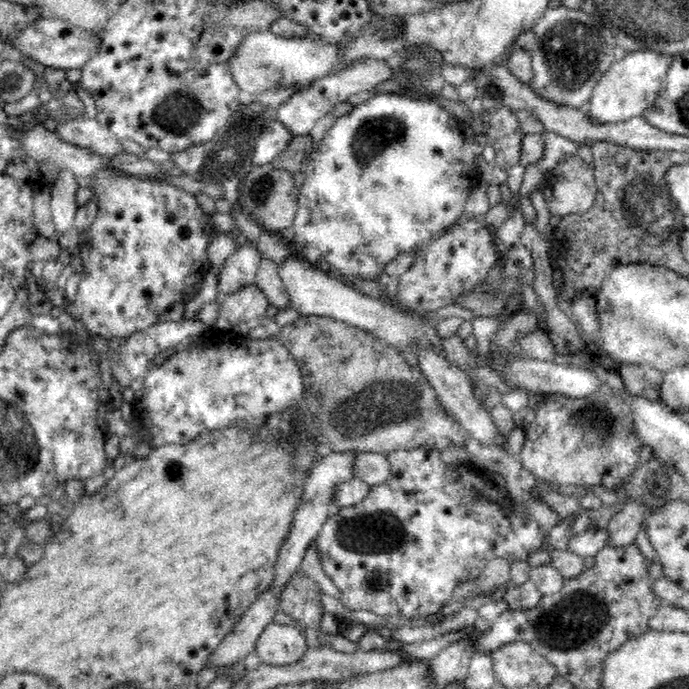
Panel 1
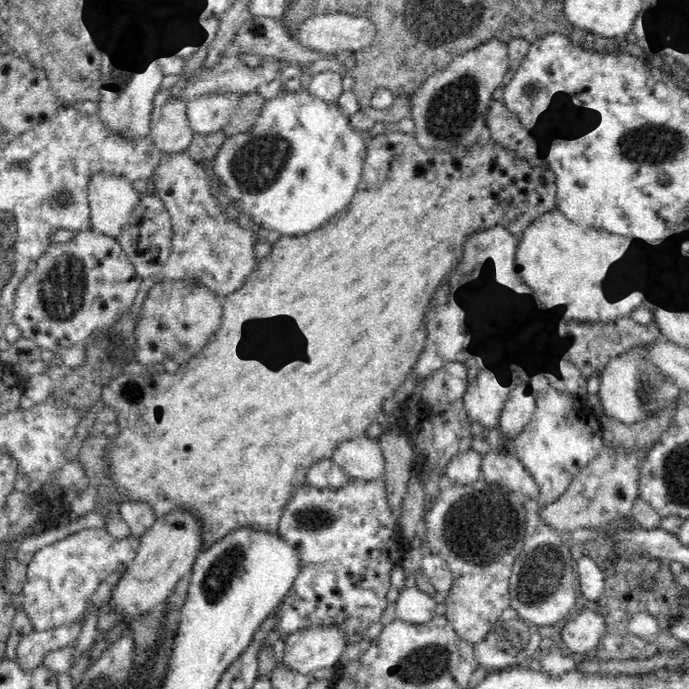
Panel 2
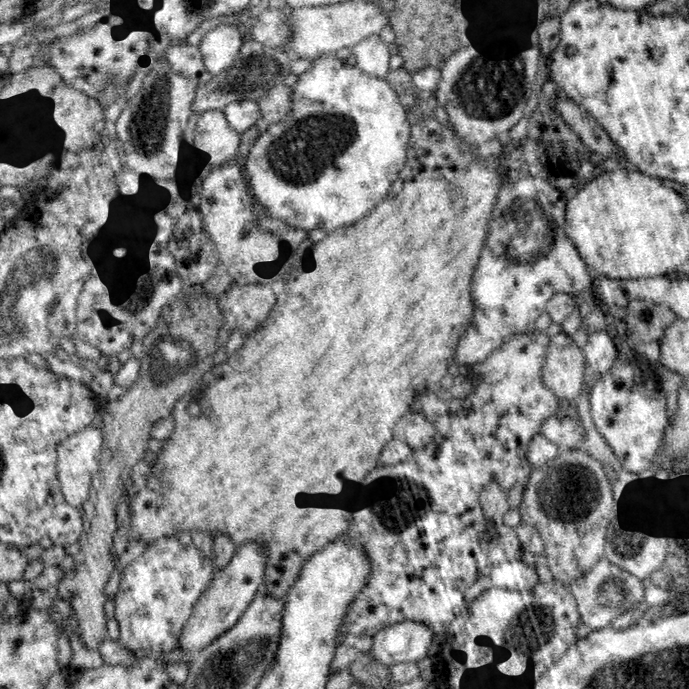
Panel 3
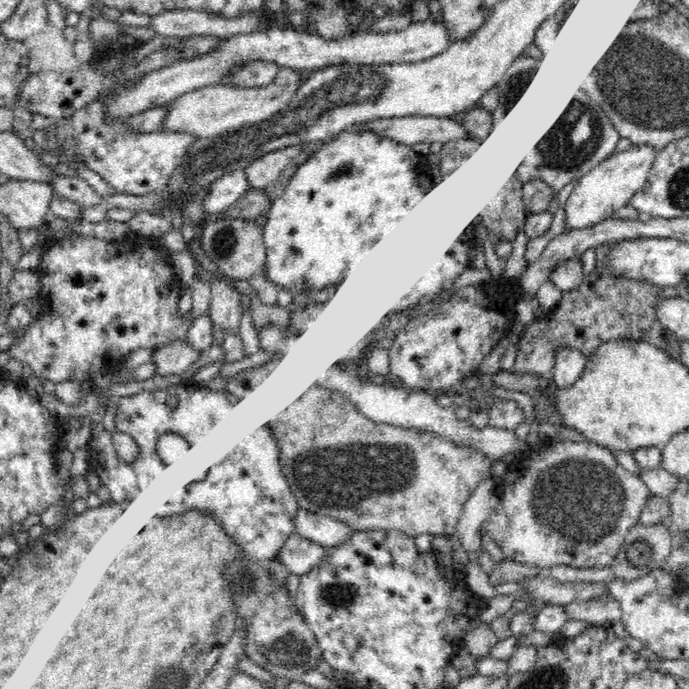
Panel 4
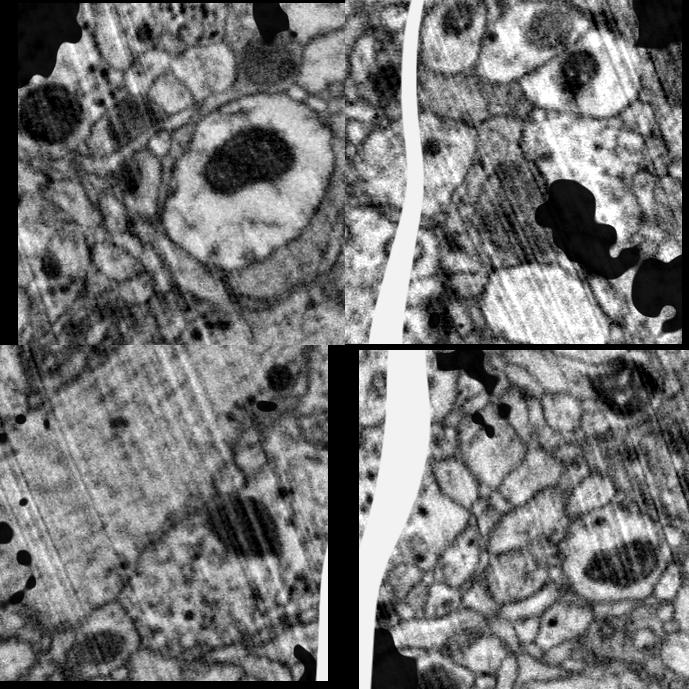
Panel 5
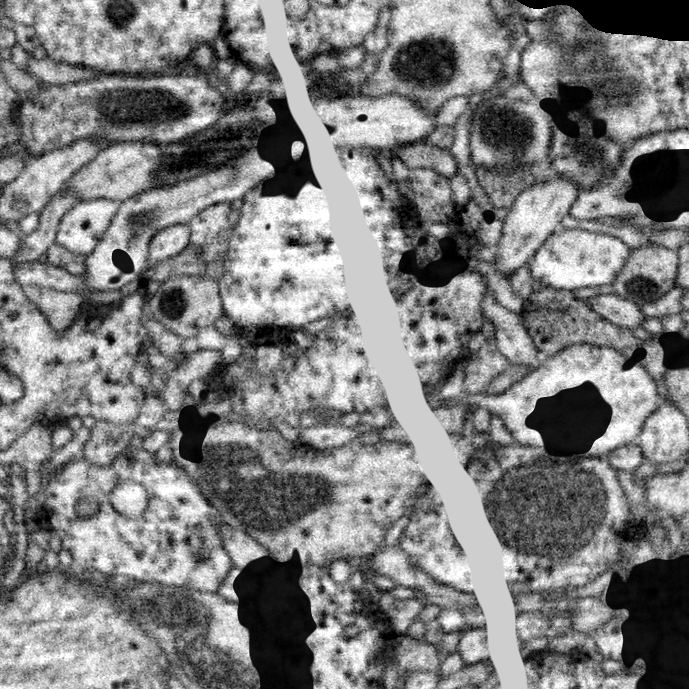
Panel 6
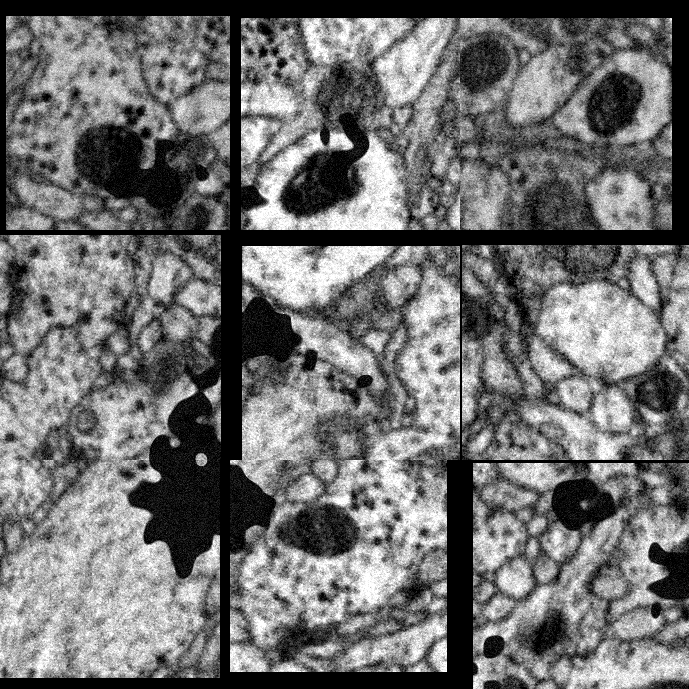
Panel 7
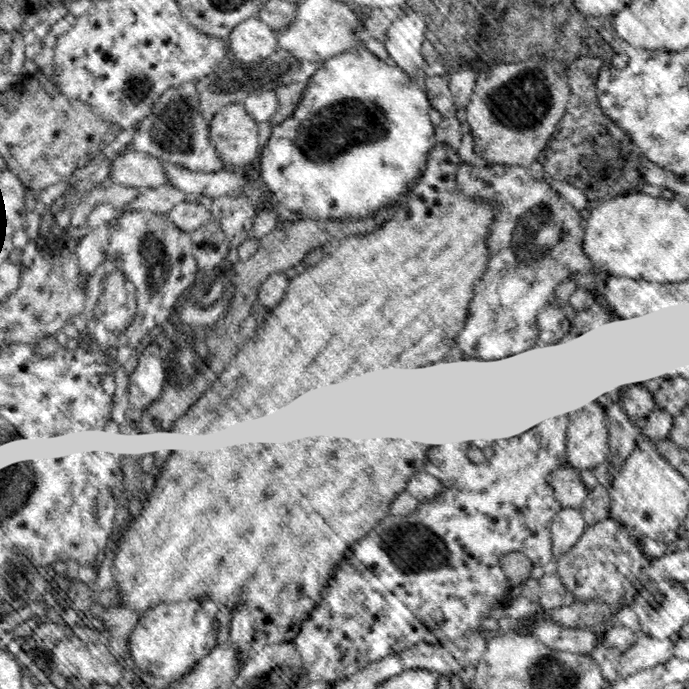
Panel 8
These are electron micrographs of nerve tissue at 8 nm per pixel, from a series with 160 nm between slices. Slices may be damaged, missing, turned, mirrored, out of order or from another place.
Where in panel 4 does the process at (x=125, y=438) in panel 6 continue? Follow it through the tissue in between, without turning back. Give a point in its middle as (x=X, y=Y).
(x=178, y=358)

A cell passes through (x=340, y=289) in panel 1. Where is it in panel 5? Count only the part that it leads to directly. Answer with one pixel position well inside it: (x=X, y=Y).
(x=111, y=260)

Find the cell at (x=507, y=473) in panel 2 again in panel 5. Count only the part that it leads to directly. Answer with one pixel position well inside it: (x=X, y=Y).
(x=458, y=484)

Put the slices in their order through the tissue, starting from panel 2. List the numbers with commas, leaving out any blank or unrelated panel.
2, 3, 8, 5, 7, 1, 4, 6

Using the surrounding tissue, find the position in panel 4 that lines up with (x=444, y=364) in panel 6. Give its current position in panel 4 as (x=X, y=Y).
(x=490, y=361)

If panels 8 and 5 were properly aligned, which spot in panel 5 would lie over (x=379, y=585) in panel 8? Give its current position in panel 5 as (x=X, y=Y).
(x=214, y=570)

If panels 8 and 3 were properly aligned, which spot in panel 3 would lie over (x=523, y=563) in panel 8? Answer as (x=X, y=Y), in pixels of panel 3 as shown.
(x=503, y=508)

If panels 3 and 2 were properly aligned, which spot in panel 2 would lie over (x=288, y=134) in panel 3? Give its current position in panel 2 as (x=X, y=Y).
(x=247, y=142)

